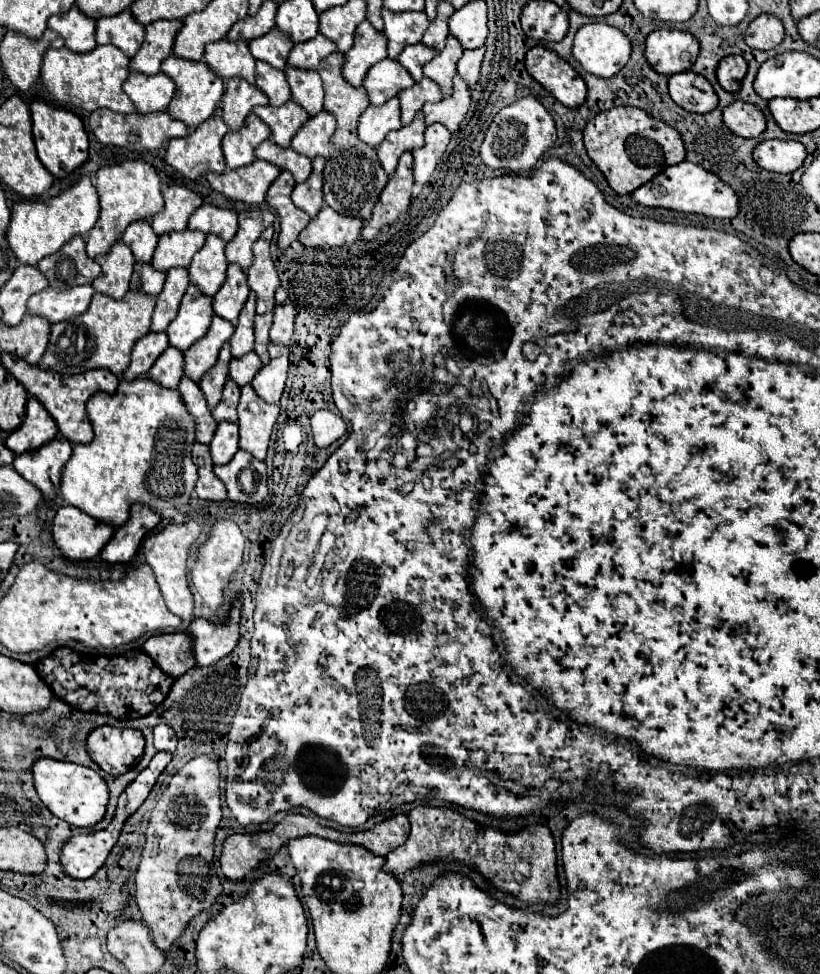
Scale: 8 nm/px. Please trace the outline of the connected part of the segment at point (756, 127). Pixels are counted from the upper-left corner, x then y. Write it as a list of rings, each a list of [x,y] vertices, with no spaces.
[[[734,101],[732,105],[728,105],[722,113],[722,121],[732,133],[744,139],[758,137],[766,127],[766,119],[760,109],[744,101]]]

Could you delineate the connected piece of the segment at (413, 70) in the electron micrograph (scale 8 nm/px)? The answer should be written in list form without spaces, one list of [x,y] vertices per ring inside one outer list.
[[[416,43],[416,45],[408,45],[400,57],[398,57],[398,63],[412,75],[414,81],[420,81],[424,75],[422,75],[422,67],[432,61],[436,57],[436,51],[434,49],[428,49],[426,45],[422,43]]]

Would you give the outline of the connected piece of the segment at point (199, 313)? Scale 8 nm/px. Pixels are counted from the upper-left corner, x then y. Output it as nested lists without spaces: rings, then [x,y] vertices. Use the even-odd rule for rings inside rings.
[[[190,285],[176,319],[166,329],[170,345],[186,351],[190,345],[194,345],[206,335],[212,315],[212,299],[204,297],[194,285]]]

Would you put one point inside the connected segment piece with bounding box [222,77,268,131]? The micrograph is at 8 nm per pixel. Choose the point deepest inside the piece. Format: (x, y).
(239, 97)

